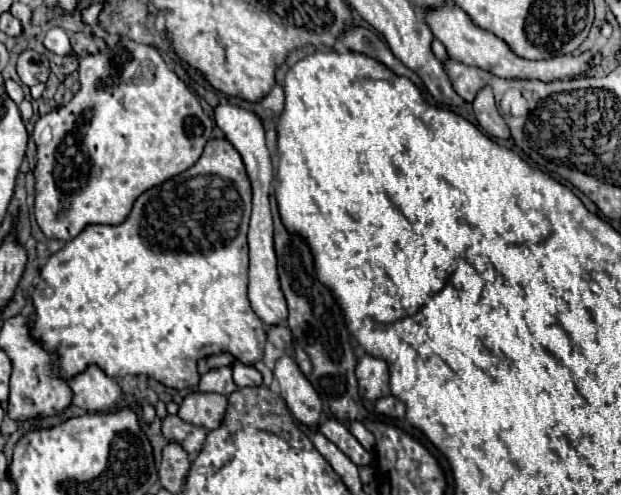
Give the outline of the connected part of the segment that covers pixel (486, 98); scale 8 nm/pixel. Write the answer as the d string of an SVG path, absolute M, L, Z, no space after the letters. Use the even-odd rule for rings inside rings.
M485 85L477 97L473 99L471 103L473 107L473 113L477 117L477 123L493 137L497 139L507 139L509 137L509 127L505 125L503 117L499 115L497 111L497 105L495 105L495 99L493 99L493 91L489 85Z

